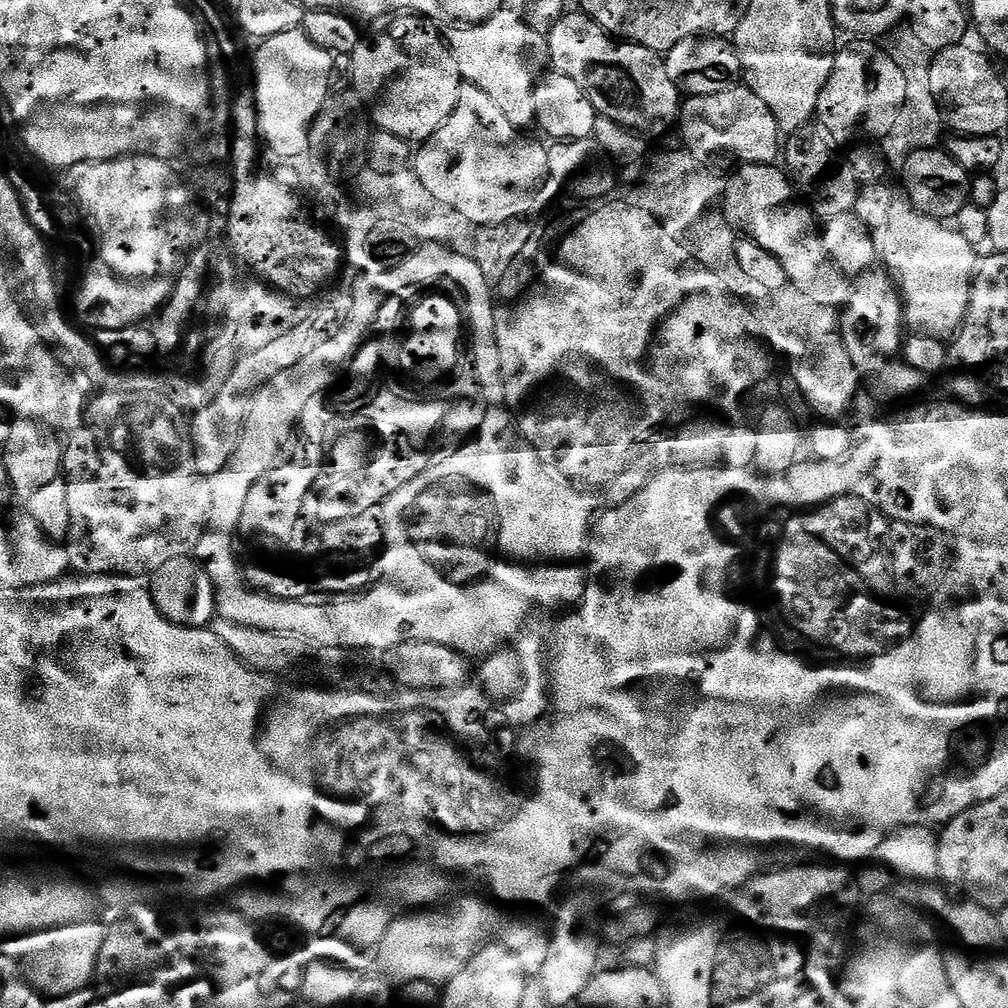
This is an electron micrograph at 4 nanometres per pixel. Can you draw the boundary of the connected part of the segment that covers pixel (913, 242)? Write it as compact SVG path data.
M906 198L896 199L890 222L882 229L878 240L878 256L900 289L904 319L909 329L921 336L941 338L960 331L968 309L972 277L978 267L976 252L977 249L966 242L955 227L922 214Z

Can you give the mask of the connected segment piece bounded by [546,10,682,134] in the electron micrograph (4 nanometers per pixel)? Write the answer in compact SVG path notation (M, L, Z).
M565 11L546 33L551 71L574 78L586 90L586 98L594 102L597 114L622 126L644 134L655 124L675 125L680 119L682 93L670 82L670 74L666 74L664 56L613 36L597 20L575 11Z

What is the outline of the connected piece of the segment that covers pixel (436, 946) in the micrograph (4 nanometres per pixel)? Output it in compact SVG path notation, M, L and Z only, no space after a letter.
M468 896L465 900L445 903L431 910L397 915L374 952L380 963L379 975L393 986L403 986L415 980L443 986L481 948L497 940L518 958L525 976L539 977L542 966L546 963L546 954L550 954L549 929L543 928L536 920L515 920L512 916L503 916L499 907L484 900Z

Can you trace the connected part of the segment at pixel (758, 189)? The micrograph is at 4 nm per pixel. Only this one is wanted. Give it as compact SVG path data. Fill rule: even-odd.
M776 164L739 165L726 180L722 201L725 221L741 237L758 242L762 250L770 250L782 262L791 287L802 290L806 298L819 305L843 309L852 293L852 280L830 258L821 225L811 208L796 201L797 193L789 173L778 169Z

